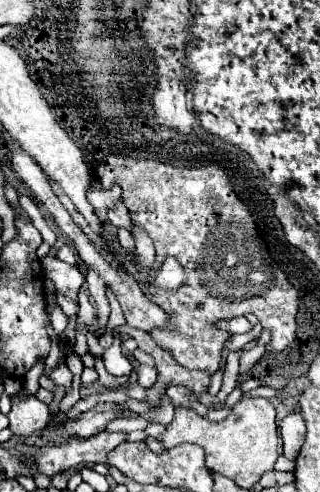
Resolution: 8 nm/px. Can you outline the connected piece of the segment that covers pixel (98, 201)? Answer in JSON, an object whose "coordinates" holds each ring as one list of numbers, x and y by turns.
{"coordinates":[[94,185,94,189,88,193,88,201,94,205,94,209,104,209,104,211,110,211,120,199,122,199,122,189,118,187,106,191,100,189,100,185]]}

